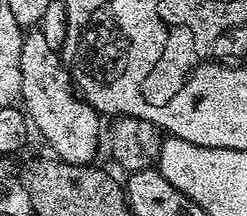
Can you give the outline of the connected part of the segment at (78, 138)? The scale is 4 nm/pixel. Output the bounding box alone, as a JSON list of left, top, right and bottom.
[22,27,102,165]

